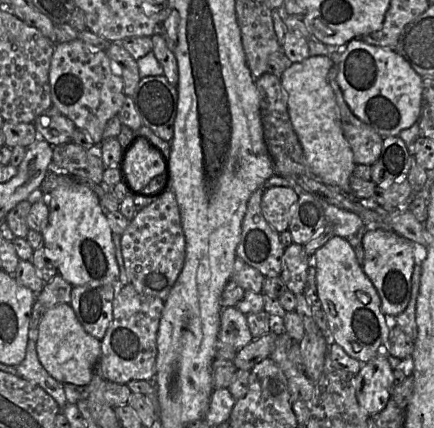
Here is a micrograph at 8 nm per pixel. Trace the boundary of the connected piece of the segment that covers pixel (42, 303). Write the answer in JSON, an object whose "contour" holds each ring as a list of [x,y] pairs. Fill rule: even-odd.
{"contour":[[[59,273],[46,283],[42,291],[36,294],[36,299],[31,311],[29,329],[36,329],[44,313],[57,304],[71,302],[73,286],[62,278]]]}

